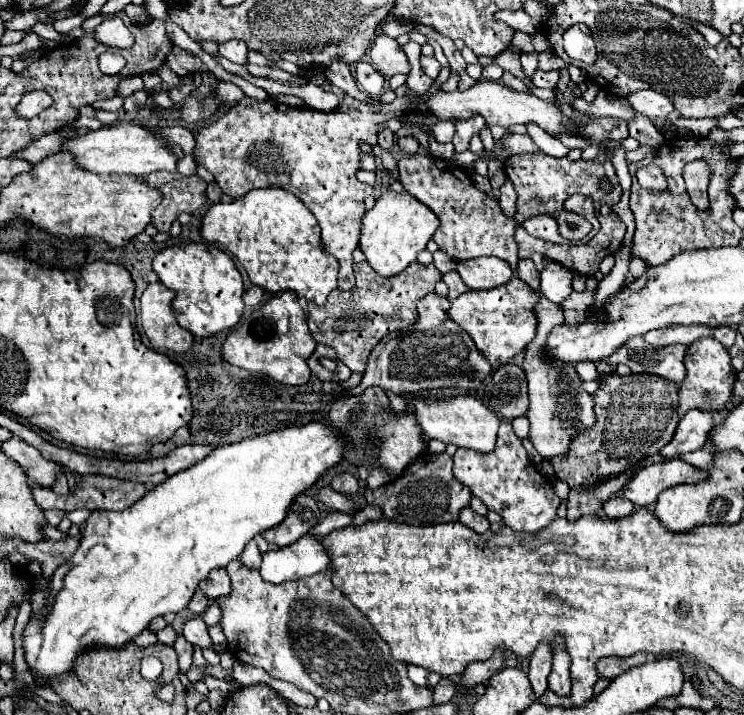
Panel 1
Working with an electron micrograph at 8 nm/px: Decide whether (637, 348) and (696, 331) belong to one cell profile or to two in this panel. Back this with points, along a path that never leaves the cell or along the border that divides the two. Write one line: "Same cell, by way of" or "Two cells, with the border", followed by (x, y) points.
Two cells, with the border (644, 338), (651, 346), (657, 348), (670, 346), (671, 344), (676, 343), (688, 345)

